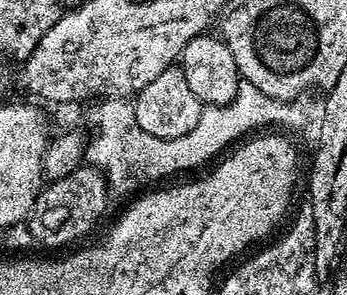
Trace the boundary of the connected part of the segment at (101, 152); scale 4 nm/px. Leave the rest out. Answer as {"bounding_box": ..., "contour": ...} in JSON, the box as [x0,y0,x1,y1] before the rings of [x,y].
{"bounding_box":[86,81,298,195],"contour":[[[248,81],[239,85],[236,96],[228,104],[206,106],[200,116],[200,124],[196,124],[196,128],[192,128],[188,136],[180,136],[176,140],[160,140],[156,136],[148,136],[148,132],[144,132],[144,128],[136,124],[133,105],[121,97],[114,96],[109,100],[99,101],[97,106],[94,122],[98,127],[94,130],[94,139],[89,139],[86,158],[89,165],[97,166],[106,175],[106,184],[111,191],[118,193],[119,190],[122,194],[131,193],[130,195],[147,184],[158,184],[163,180],[173,179],[170,178],[173,174],[194,170],[205,162],[213,163],[223,151],[259,128],[274,128],[277,127],[274,126],[277,122],[290,126],[298,118],[293,105],[264,96],[260,88]]]}

